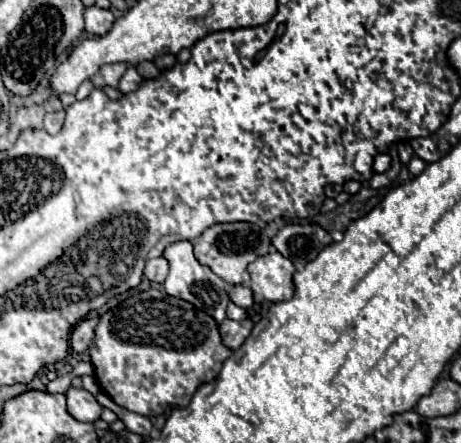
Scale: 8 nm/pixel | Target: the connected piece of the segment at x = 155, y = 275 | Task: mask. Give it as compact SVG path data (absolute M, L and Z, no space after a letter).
M157 257L157 259L149 259L147 267L145 267L145 275L155 281L155 283L163 283L169 271L169 263L165 257Z

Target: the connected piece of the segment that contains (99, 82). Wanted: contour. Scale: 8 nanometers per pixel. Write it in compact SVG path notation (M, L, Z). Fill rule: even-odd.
M109 63L109 65L103 65L103 67L91 77L91 81L93 81L95 87L103 87L103 85L117 87L119 77L123 77L123 73L125 73L127 67L129 67L127 63Z

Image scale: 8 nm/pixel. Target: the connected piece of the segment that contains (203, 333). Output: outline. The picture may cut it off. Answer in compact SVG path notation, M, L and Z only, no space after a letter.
M151 287L99 317L89 355L99 387L117 405L145 417L157 417L167 407L187 407L193 393L219 375L231 349L221 343L213 317Z

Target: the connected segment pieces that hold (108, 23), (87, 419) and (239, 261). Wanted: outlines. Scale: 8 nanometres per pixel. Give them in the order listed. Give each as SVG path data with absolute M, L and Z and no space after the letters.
M95 5L85 9L85 31L89 35L95 35L95 37L105 35L113 27L113 21L115 21L115 15L107 9L99 9Z
M71 387L67 391L67 409L77 421L83 423L95 423L101 417L101 405L83 387L81 389Z
M219 223L211 225L207 231L203 231L195 241L195 259L209 267L215 275L219 275L223 281L231 285L245 285L249 279L247 275L247 265L255 261L259 255L265 255L269 251L271 239L267 237L265 229L253 223Z

